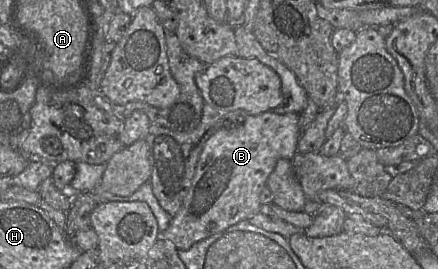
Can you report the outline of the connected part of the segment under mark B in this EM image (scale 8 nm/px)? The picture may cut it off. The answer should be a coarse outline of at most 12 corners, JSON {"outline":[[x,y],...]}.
{"outline":[[299,114],[218,129],[160,234],[178,250],[261,209]]}

